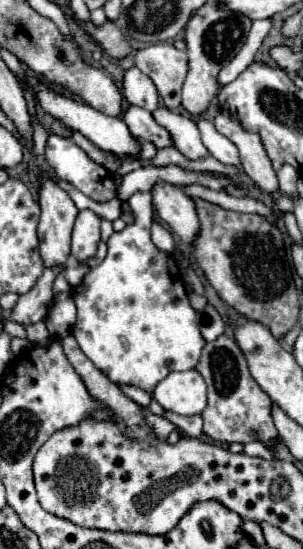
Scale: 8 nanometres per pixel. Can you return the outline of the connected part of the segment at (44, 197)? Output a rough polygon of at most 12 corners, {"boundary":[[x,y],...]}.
{"boundary":[[49,178],[39,190],[43,266],[65,266],[79,210]]}

